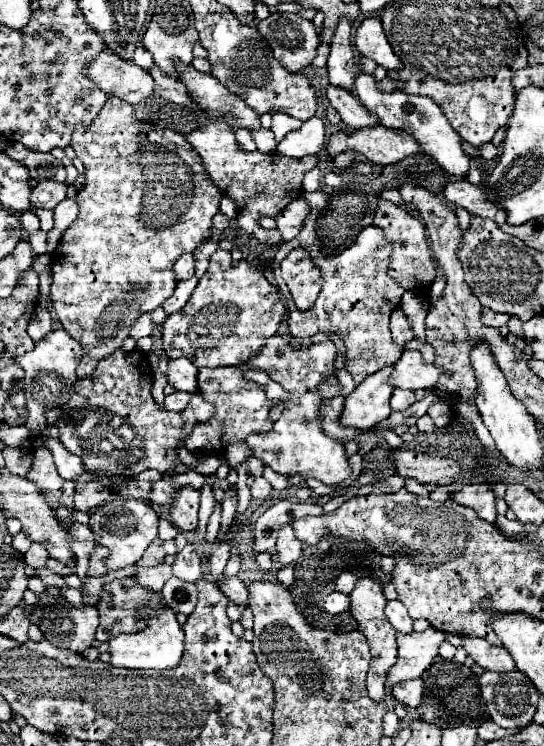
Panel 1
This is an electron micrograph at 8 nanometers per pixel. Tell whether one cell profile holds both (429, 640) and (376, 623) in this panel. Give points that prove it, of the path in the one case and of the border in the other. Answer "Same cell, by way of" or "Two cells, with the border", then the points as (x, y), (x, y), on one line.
Two cells, with the border (387, 694), (384, 683), (389, 670), (394, 666), (397, 659), (398, 646), (396, 635), (398, 633)

